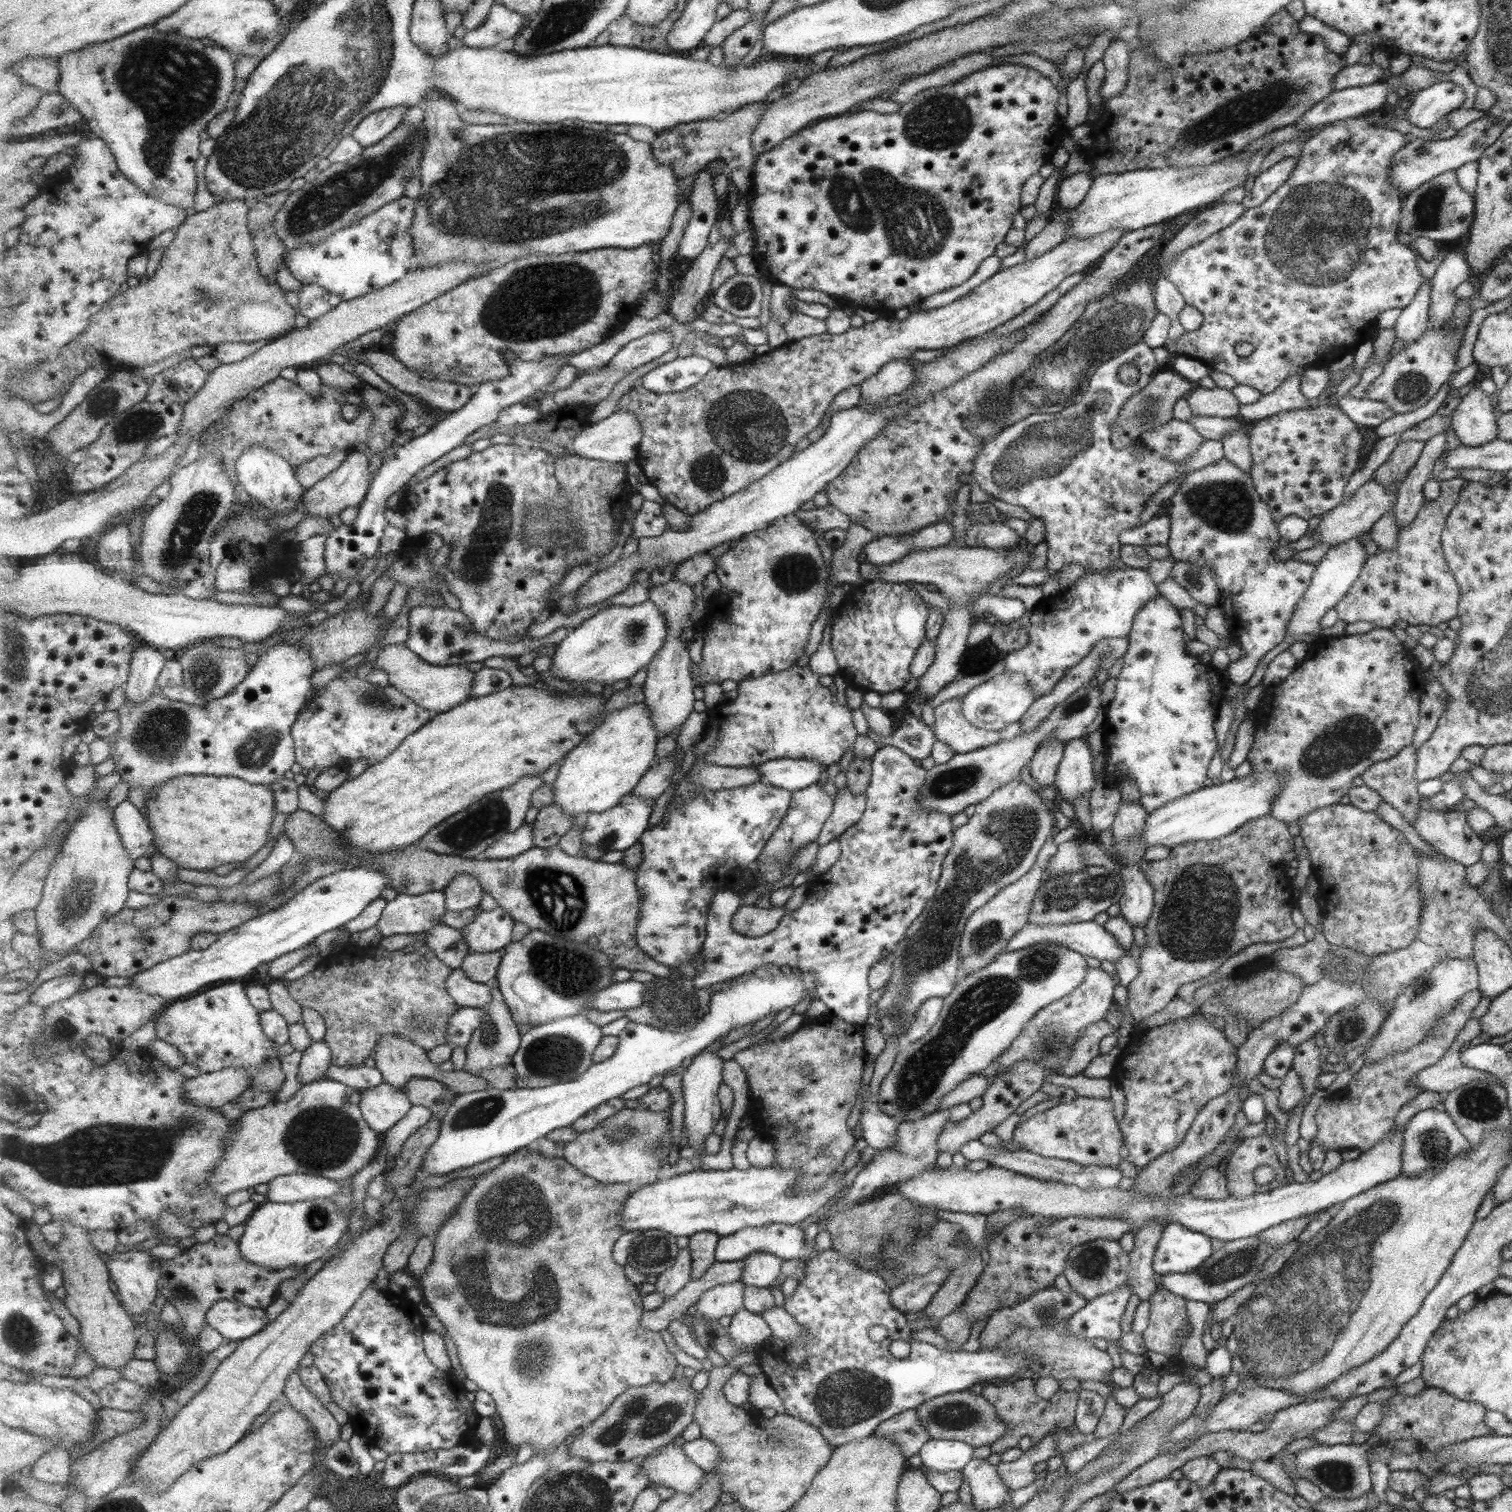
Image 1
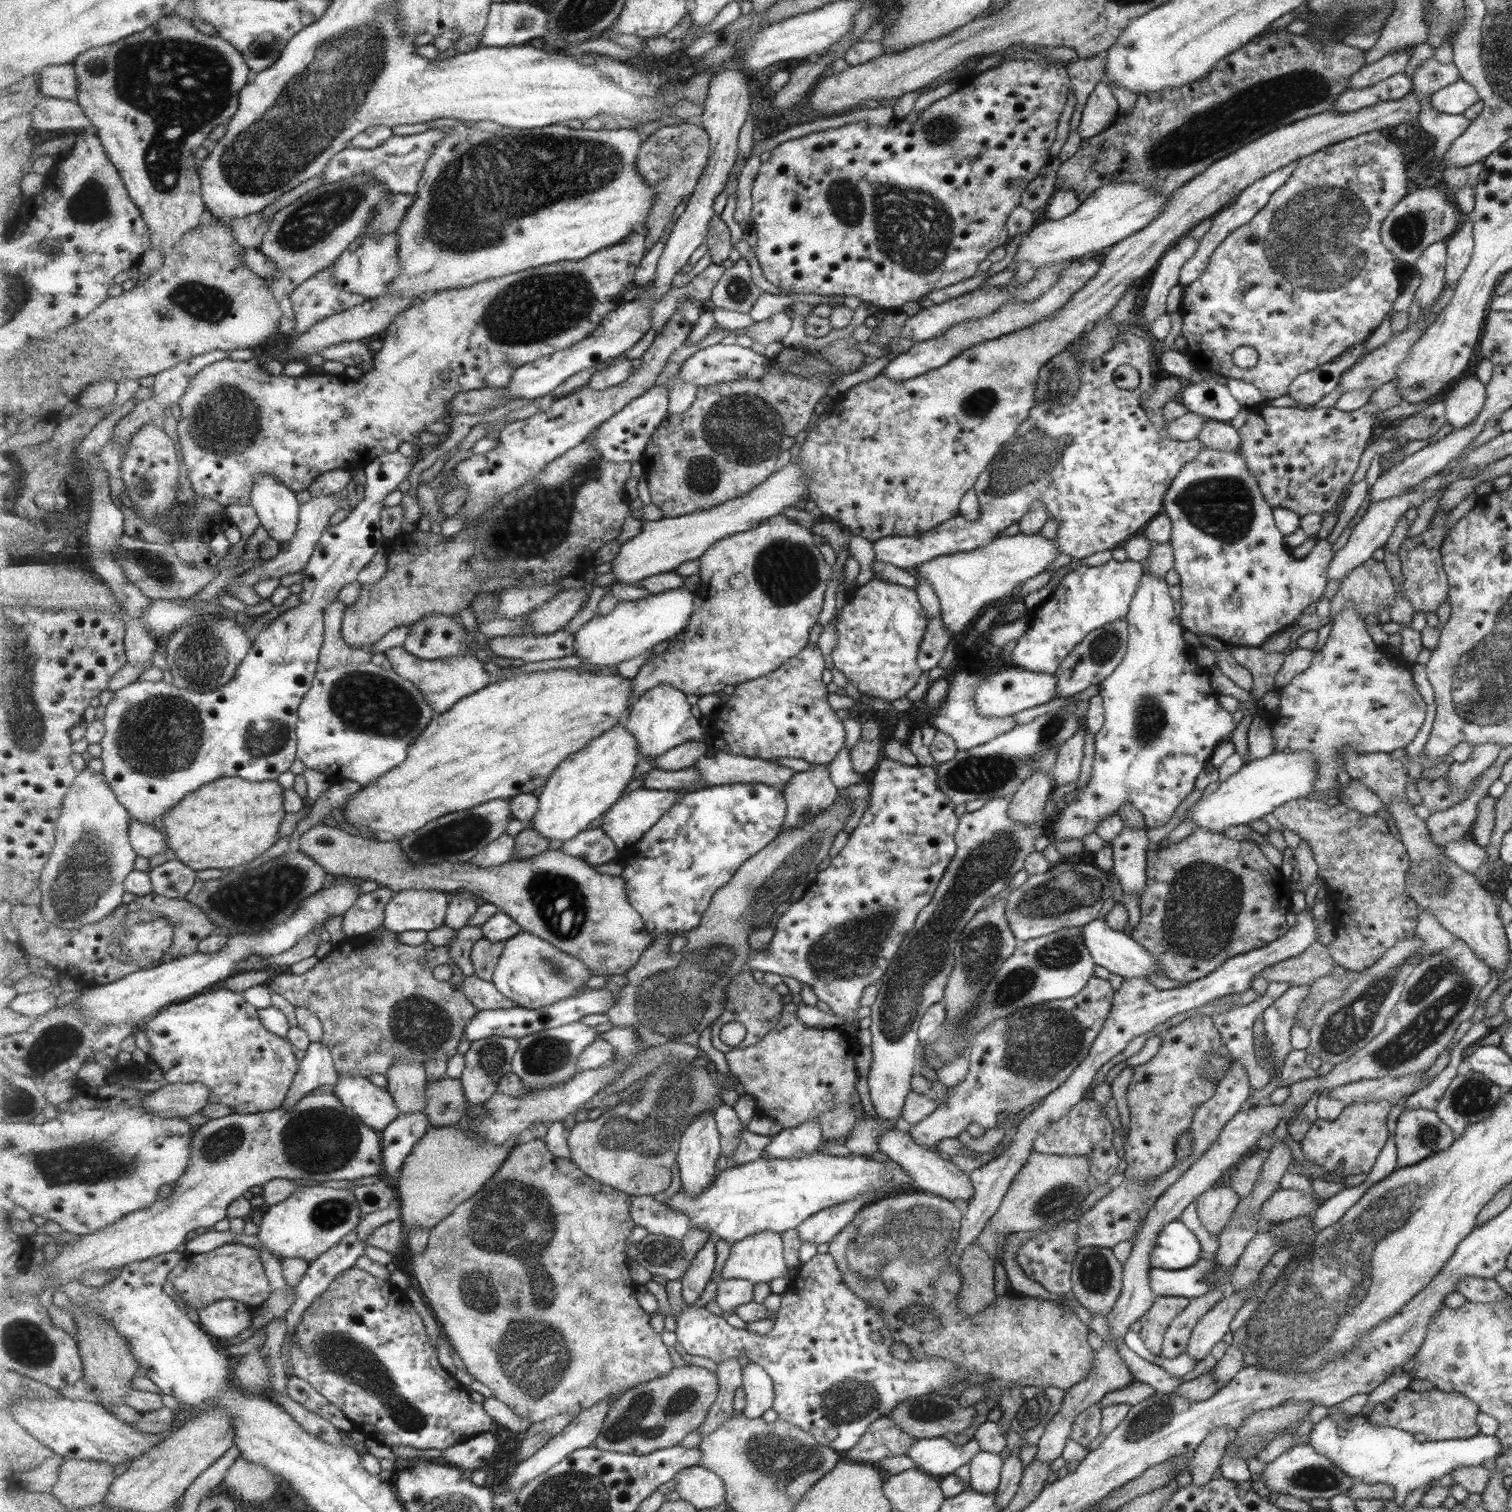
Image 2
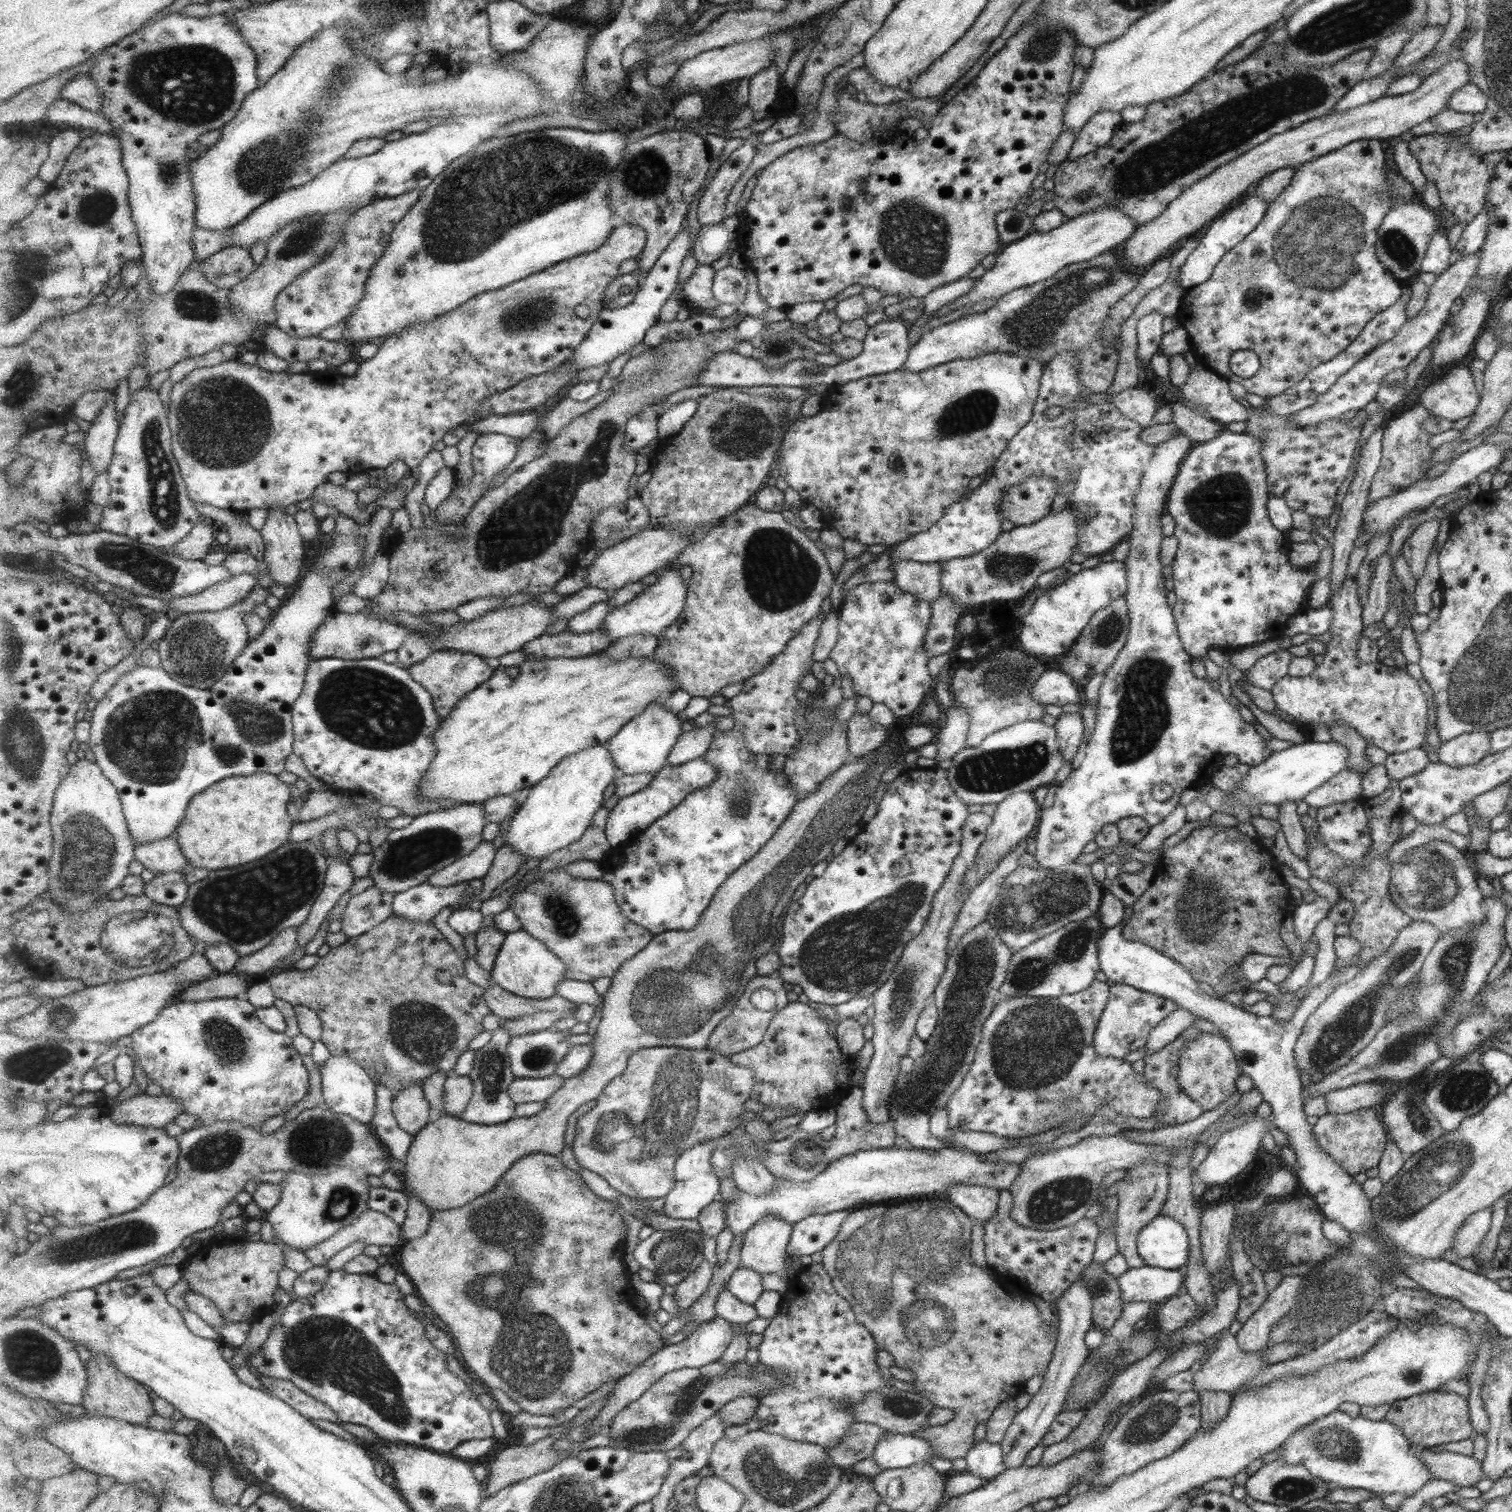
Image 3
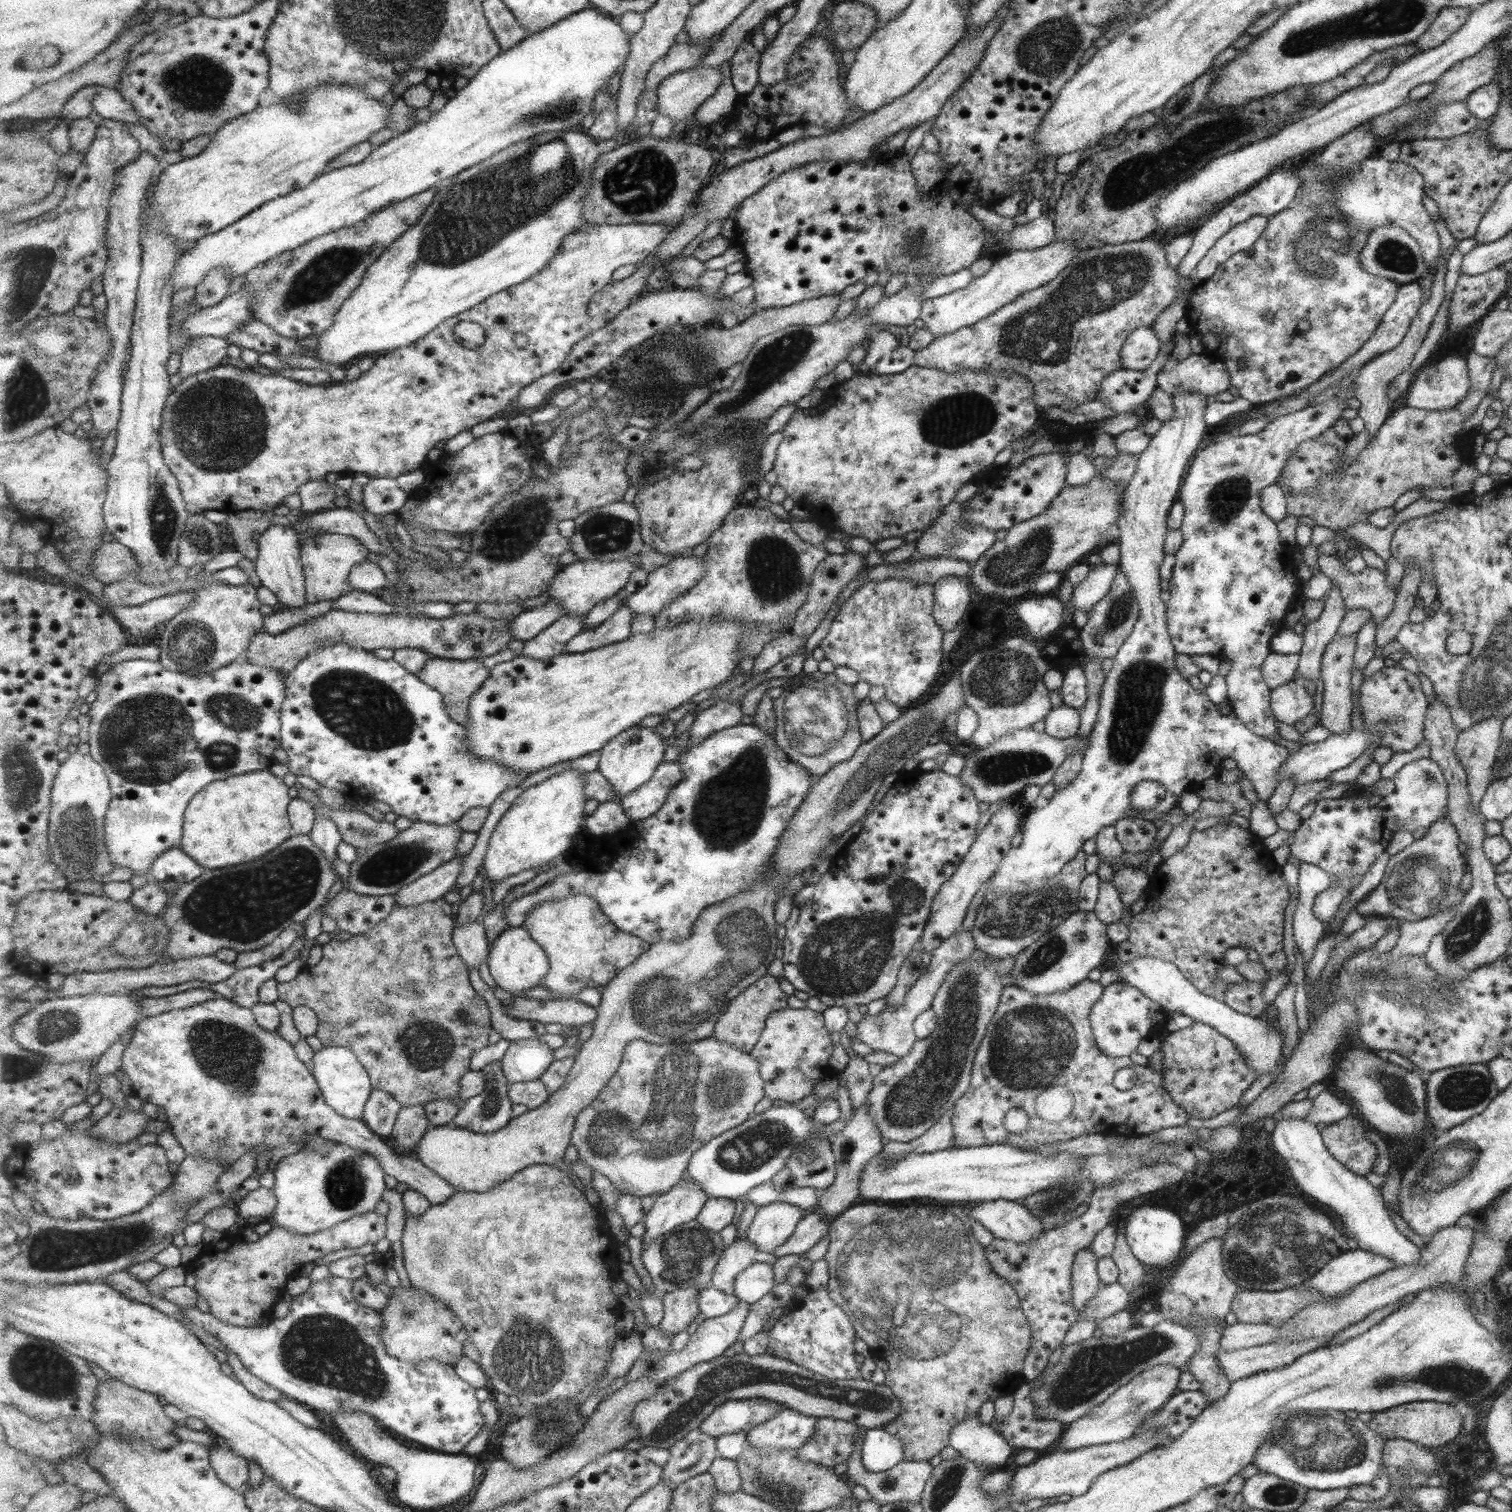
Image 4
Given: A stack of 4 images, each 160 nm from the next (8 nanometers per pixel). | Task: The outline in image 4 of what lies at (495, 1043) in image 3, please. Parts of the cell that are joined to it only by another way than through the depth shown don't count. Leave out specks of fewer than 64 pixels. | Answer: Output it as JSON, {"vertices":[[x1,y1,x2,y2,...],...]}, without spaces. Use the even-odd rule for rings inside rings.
{"vertices":[[477,968,469,969,469,980,475,987,476,991,484,995,484,999,488,1002,489,1008,492,1010,492,1026,505,1040,515,1041,517,1039,535,1039,537,1036,543,1036,547,1032,545,1024,536,1020,523,1020,513,1018,507,1014,503,1002,497,1000,495,992,483,982,481,974],[501,1062,489,1064,481,1072,487,1080,485,1091,466,1101,453,1125,479,1134,495,1133,507,1127,513,1119,510,1083]]}

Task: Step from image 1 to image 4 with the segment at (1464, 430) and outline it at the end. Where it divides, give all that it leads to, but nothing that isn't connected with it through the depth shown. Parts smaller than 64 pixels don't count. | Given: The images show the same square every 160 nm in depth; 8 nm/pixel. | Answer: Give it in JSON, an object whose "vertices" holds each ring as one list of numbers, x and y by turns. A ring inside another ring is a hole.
{"vertices":[[1447,356,1431,366,1421,367,1418,370,1418,373,1413,377,1411,386,1403,395,1404,406,1417,410,1446,411,1455,408,1465,398,1470,388,1465,360,1459,356]]}

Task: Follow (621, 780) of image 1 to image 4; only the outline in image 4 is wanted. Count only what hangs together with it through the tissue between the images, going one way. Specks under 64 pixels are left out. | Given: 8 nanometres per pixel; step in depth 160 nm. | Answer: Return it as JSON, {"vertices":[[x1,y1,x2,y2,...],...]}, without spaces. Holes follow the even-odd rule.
{"vertices":[[568,766,549,780,530,786,515,800,495,827,485,853,484,874,488,876,491,888,504,878,545,867,557,858,571,856,571,840,585,826,587,818,583,814,585,802,589,799,584,795,585,773]]}

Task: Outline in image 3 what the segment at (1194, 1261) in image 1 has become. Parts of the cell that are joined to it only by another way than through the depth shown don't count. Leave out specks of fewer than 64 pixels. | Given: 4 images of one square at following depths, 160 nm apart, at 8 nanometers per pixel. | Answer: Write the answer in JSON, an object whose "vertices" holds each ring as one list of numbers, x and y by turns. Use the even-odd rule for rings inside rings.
{"vertices":[[1160,1214,1140,1230,1136,1250,1147,1266,1177,1270,1188,1262,1186,1230,1180,1222]]}

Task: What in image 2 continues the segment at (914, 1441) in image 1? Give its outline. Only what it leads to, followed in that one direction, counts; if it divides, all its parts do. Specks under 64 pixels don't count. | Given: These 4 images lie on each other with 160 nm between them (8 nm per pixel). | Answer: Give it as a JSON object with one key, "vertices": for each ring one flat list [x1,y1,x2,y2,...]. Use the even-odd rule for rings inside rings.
{"vertices":[[883,1416,875,1419,860,1440,840,1455,851,1462,879,1462,883,1458,907,1453,916,1440,912,1435,905,1434,892,1419]]}

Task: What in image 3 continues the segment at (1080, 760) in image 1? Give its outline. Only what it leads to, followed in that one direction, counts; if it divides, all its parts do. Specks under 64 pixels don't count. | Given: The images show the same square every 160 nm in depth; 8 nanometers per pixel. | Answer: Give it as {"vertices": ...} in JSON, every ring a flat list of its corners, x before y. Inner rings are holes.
{"vertices":[[1057,713,1056,742,1065,761,1071,761,1083,738,1083,720,1078,713]]}

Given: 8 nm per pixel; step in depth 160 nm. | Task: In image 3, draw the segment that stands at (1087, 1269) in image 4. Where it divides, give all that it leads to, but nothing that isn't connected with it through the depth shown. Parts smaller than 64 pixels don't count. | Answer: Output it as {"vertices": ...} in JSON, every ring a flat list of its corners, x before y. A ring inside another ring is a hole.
{"vertices":[[1081,1276,1058,1297,1056,1307,1058,1308,1058,1326,1055,1332,1056,1346,1052,1352,1052,1358,1047,1364,1047,1370,1042,1374,1041,1385,1027,1405,1020,1411,1016,1411,1009,1428,999,1442,1006,1468,1022,1466,1025,1455,1034,1446,1040,1444,1046,1428,1049,1428,1055,1416,1062,1411,1068,1388,1076,1378,1076,1374,1088,1354,1083,1336,1092,1327,1092,1300,1090,1290,1082,1281]]}

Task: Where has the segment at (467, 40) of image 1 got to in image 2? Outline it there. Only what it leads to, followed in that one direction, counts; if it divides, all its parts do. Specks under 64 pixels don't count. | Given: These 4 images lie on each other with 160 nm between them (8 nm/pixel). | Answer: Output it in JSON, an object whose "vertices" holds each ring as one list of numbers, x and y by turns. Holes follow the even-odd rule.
{"vertices":[[525,1,494,2,480,46,523,46,550,33,548,12]]}

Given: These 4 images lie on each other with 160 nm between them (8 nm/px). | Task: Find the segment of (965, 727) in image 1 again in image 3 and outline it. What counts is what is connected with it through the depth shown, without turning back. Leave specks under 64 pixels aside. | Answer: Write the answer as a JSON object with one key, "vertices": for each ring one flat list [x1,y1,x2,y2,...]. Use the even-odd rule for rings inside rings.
{"vertices":[[1005,648,982,656,971,670,959,668,951,680,954,706,962,706,969,716,965,746,975,748,986,737,1023,721,1039,721,1044,715,1044,704,1032,697,1036,680,1047,671,1041,661,1017,648]]}

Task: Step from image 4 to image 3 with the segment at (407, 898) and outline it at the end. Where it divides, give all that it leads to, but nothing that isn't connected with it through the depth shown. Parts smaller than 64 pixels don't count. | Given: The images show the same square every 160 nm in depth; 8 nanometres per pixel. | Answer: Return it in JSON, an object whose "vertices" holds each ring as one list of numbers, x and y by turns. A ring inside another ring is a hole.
{"vertices":[[483,841,471,854,461,858,453,865,439,870,428,880,433,886,455,886,463,882,475,885,488,875,491,866,494,866,496,854,499,850,496,844]]}

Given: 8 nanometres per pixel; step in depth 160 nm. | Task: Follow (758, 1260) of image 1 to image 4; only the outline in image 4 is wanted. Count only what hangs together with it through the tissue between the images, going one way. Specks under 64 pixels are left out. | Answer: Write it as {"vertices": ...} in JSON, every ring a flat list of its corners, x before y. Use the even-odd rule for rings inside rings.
{"vertices":[[773,1202,760,1208,746,1232,747,1238,759,1250,773,1253,796,1231,803,1212,789,1202]]}

